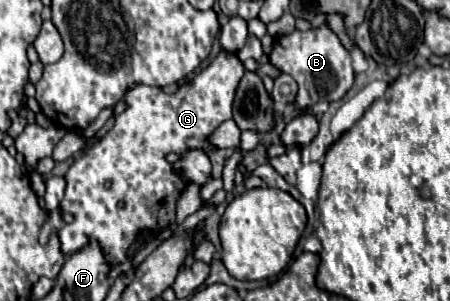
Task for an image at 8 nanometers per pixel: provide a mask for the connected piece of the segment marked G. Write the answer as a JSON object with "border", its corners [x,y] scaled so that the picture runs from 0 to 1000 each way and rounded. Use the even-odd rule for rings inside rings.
{"border":[[[489,173],[444,246],[436,246],[422,272],[409,272],[387,312],[369,312],[360,292],[324,286],[324,279],[298,279],[280,299],[276,339],[284,359],[258,385],[253,419],[240,432],[240,445],[209,485],[191,492],[182,505],[182,525],[169,525],[164,545],[147,571],[147,645],[133,671],[138,704],[160,711],[164,731],[156,744],[142,744],[129,764],[133,791],[133,831],[138,844],[156,850],[200,804],[218,804],[231,864],[244,884],[276,877],[289,837],[289,817],[307,797],[311,777],[333,771],[351,777],[387,744],[391,731],[391,678],[400,645],[413,631],[418,605],[404,578],[391,571],[391,558],[369,532],[369,512],[409,512],[418,498],[480,498],[476,478],[467,478],[471,439],[502,399],[516,392],[516,339],[529,292],[529,272],[542,246],[542,219],[529,199],[529,186],[502,186],[502,173]],[[244,598],[249,618],[236,625],[231,605]]]}

